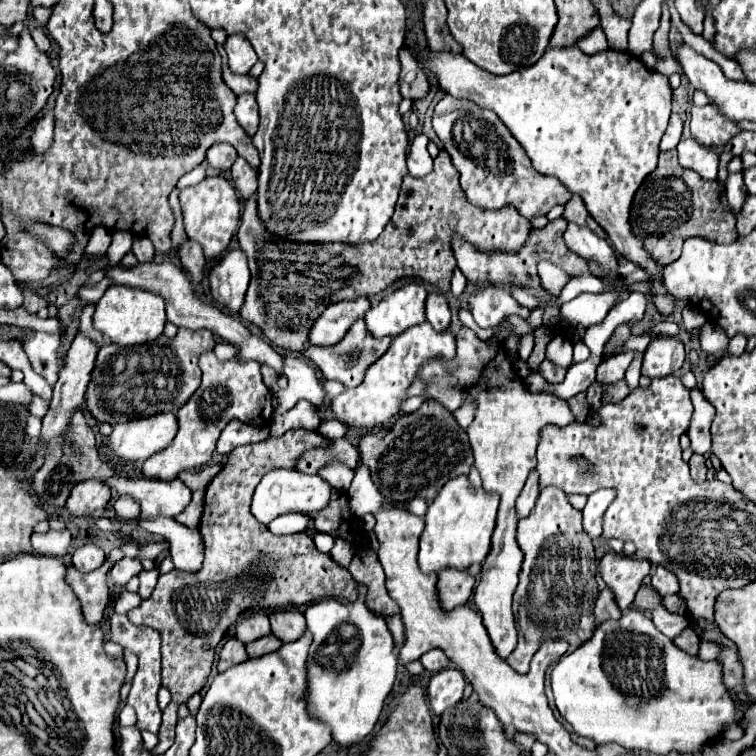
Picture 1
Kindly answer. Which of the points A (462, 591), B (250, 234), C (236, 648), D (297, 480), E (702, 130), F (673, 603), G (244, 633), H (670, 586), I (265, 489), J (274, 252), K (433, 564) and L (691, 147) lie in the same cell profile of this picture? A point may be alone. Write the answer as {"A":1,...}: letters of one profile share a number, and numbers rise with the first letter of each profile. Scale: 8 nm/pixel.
{"A":1,"B":2,"C":3,"D":4,"E":5,"F":6,"G":7,"H":8,"I":4,"J":2,"K":9,"L":10}

